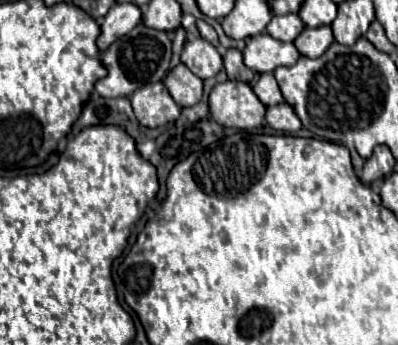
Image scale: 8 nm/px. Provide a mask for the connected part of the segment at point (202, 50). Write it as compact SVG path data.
M192 39L184 45L182 63L200 79L214 77L222 69L222 57L206 39Z

